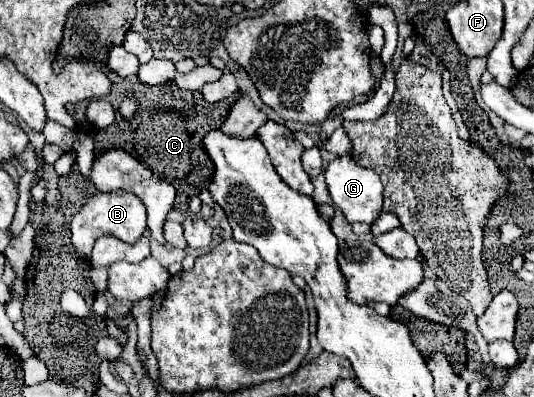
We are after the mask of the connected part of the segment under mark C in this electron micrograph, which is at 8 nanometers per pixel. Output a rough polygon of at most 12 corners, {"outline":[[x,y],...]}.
{"outline":[[108,70],[106,100],[136,98],[120,132],[92,134],[96,154],[126,148],[176,188],[174,208],[212,182],[202,146],[210,114]]}

